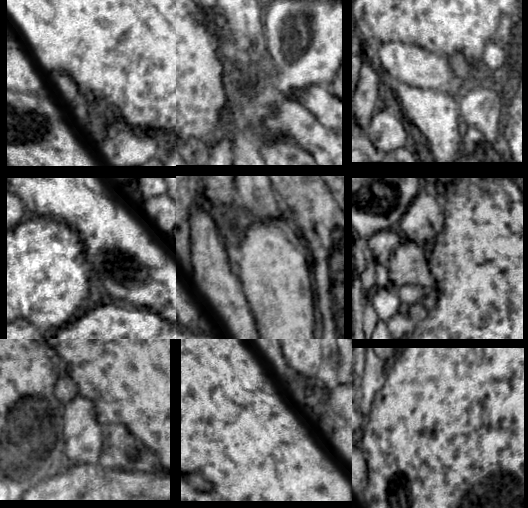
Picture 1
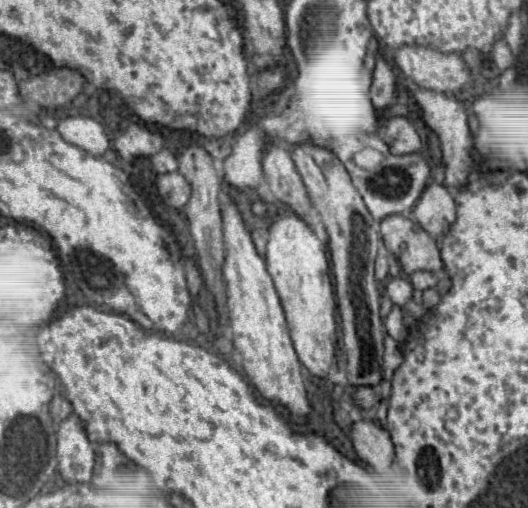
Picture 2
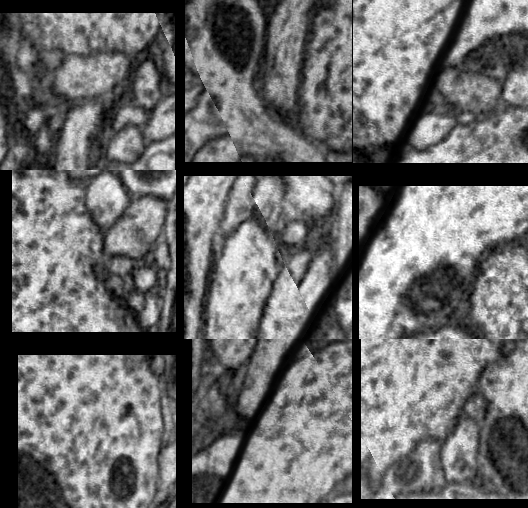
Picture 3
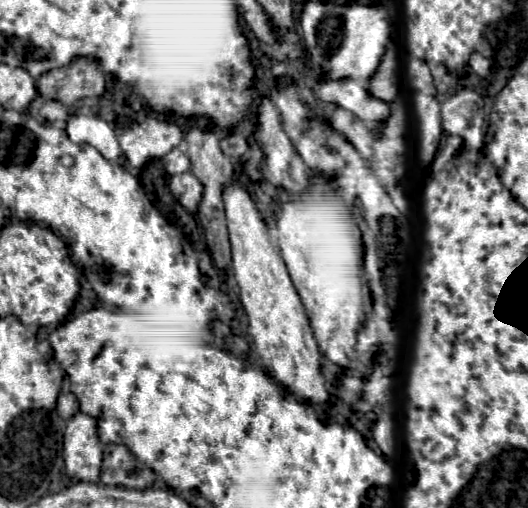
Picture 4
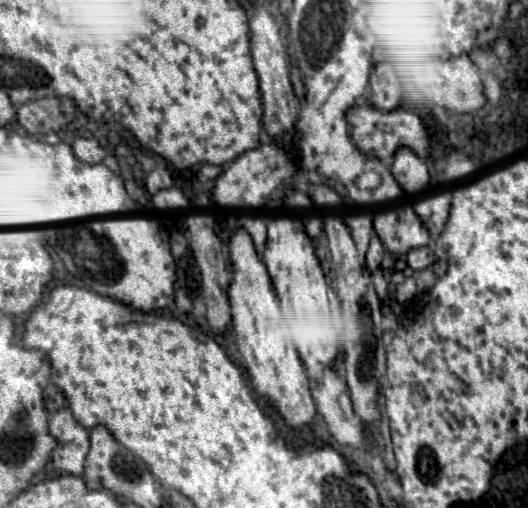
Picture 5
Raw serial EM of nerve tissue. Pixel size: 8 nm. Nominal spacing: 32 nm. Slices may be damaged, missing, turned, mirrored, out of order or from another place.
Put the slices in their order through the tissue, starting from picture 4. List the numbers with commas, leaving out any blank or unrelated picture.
4, 1, 2, 3, 5

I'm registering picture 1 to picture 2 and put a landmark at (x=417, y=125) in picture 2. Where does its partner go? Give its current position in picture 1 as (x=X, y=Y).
(x=403, y=123)

